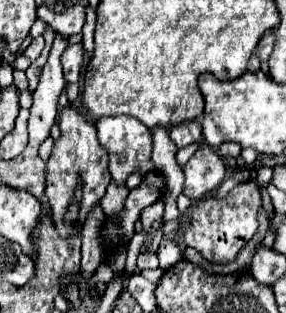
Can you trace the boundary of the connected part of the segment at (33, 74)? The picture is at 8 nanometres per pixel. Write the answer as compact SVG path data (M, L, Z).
M44 46L40 58L34 60L34 62L30 64L30 68L26 70L26 76L28 76L28 82L30 82L30 90L36 90L36 86L38 86L38 78L40 78L40 70L42 70L42 66L46 64L48 54L50 54L50 50L48 50L48 46Z

